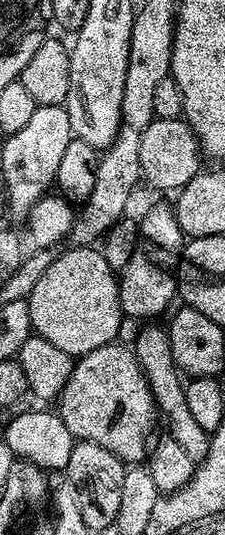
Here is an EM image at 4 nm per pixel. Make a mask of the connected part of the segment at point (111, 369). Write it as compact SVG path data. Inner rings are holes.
M110 344L95 348L95 352L80 355L73 363L73 371L63 388L59 405L63 424L67 424L67 432L71 432L74 440L101 445L125 464L141 464L146 461L149 433L153 430L153 421L158 421L159 411L153 402L153 393L143 368L128 345Z

